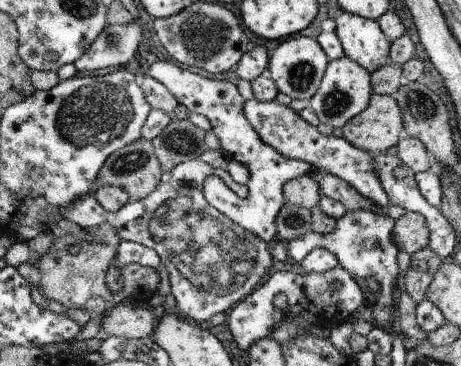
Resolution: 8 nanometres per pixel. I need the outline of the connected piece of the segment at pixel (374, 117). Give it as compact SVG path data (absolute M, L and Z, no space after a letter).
M373 94L368 108L342 128L347 142L374 154L385 153L405 136L402 112L394 96Z

